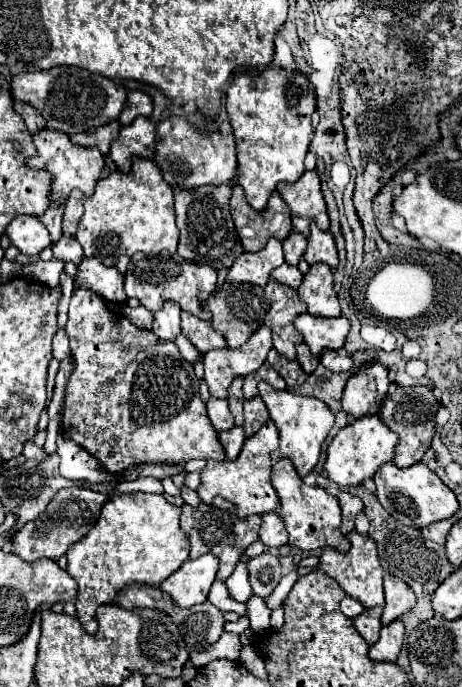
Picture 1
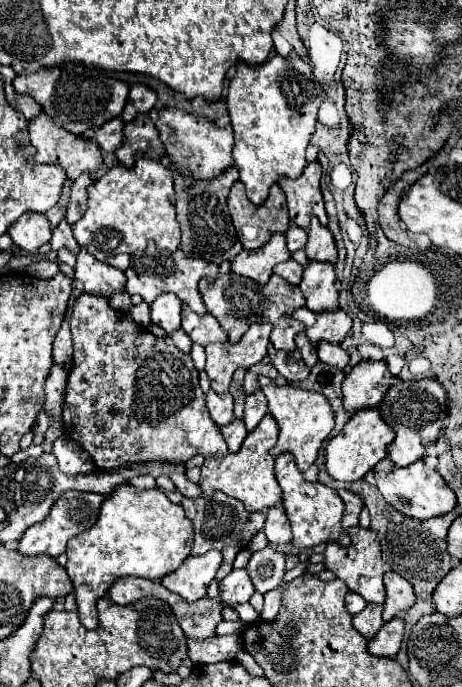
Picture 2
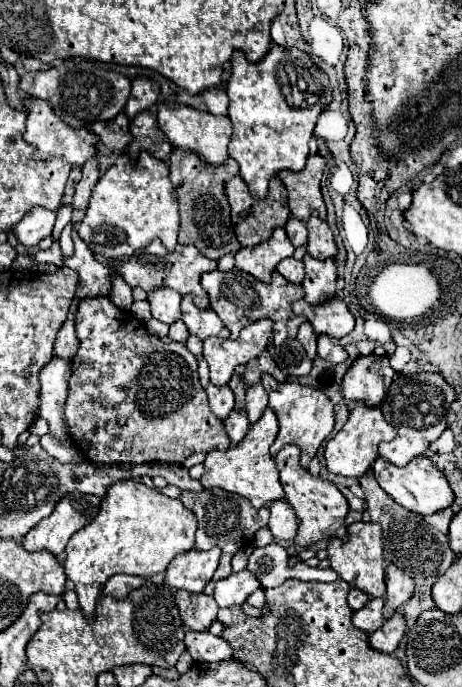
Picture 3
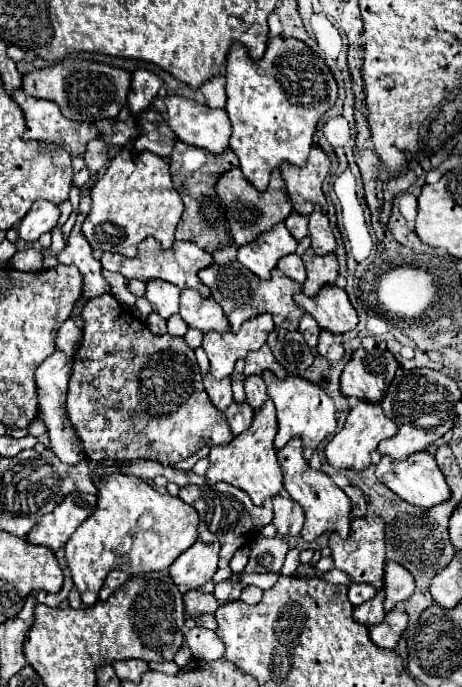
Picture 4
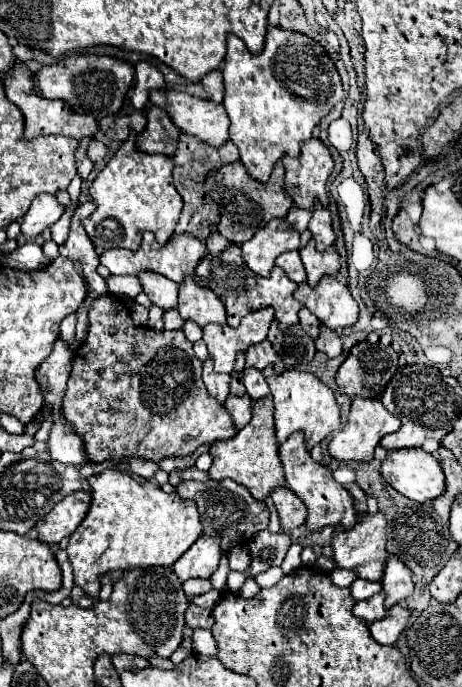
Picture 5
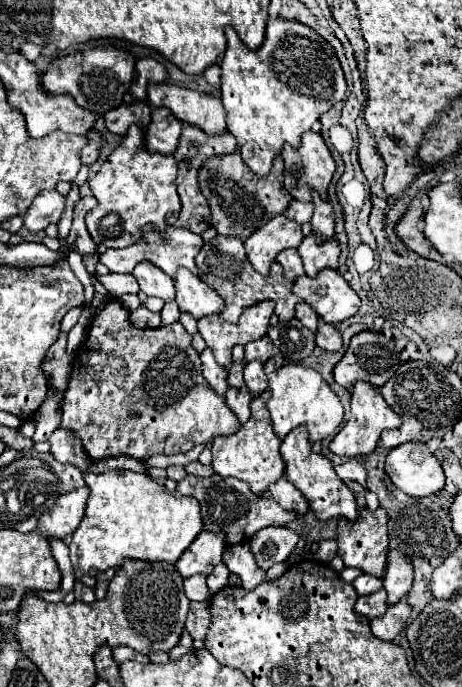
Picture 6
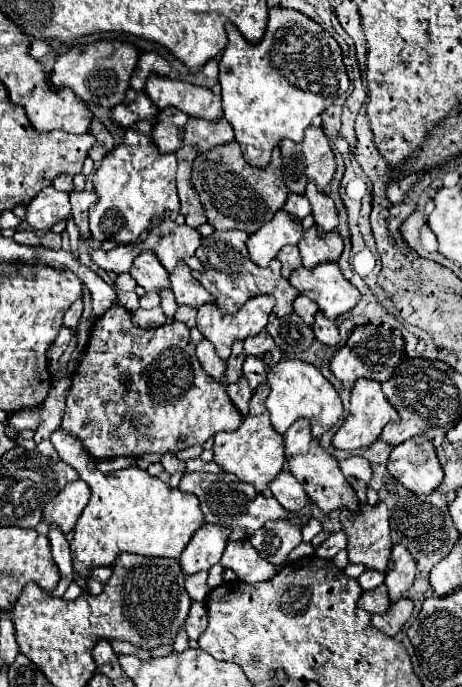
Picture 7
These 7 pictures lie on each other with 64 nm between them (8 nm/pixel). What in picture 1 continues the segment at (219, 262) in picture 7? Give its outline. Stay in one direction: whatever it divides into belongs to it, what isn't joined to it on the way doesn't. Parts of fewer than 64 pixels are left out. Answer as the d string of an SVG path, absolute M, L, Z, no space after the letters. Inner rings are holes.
M272 278L268 280L268 286L222 282L218 286L218 290L208 296L208 300L204 302L204 308L208 308L212 312L212 326L224 334L230 348L242 346L260 324L266 324L272 328L276 352L286 358L296 356L294 346L296 346L296 342L302 340L302 336L296 332L294 318L298 314L306 312L306 308L294 288L284 288L284 284L280 286L280 282L276 282Z

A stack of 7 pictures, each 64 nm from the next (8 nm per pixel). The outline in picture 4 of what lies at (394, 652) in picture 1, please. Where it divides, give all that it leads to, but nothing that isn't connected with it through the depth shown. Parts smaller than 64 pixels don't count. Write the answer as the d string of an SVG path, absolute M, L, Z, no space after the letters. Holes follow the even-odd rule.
M394 608L386 614L384 622L370 628L370 638L380 648L394 648L408 626L408 614L400 608Z

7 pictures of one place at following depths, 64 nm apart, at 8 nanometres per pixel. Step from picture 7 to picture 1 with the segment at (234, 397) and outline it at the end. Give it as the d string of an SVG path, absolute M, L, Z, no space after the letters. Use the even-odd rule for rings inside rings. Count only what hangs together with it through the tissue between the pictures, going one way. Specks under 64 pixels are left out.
M234 426L234 428L230 428L230 432L220 432L218 438L220 438L222 446L226 448L226 458L230 458L230 460L240 454L240 448L246 440L242 426Z

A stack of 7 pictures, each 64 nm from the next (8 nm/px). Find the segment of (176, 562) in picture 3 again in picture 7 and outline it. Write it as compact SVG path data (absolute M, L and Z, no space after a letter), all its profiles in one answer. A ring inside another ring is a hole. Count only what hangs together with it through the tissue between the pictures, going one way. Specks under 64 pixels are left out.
M204 524L196 530L186 550L180 556L184 574L210 570L220 562L220 556L228 544L228 528L222 524Z

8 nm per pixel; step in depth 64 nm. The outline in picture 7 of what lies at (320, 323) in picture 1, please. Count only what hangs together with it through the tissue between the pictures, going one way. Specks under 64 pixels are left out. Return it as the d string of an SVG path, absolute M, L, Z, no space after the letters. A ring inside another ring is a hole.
M338 262L320 264L320 268L312 270L300 266L290 274L290 284L314 300L320 312L330 320L352 310L360 300L360 292L342 276Z

